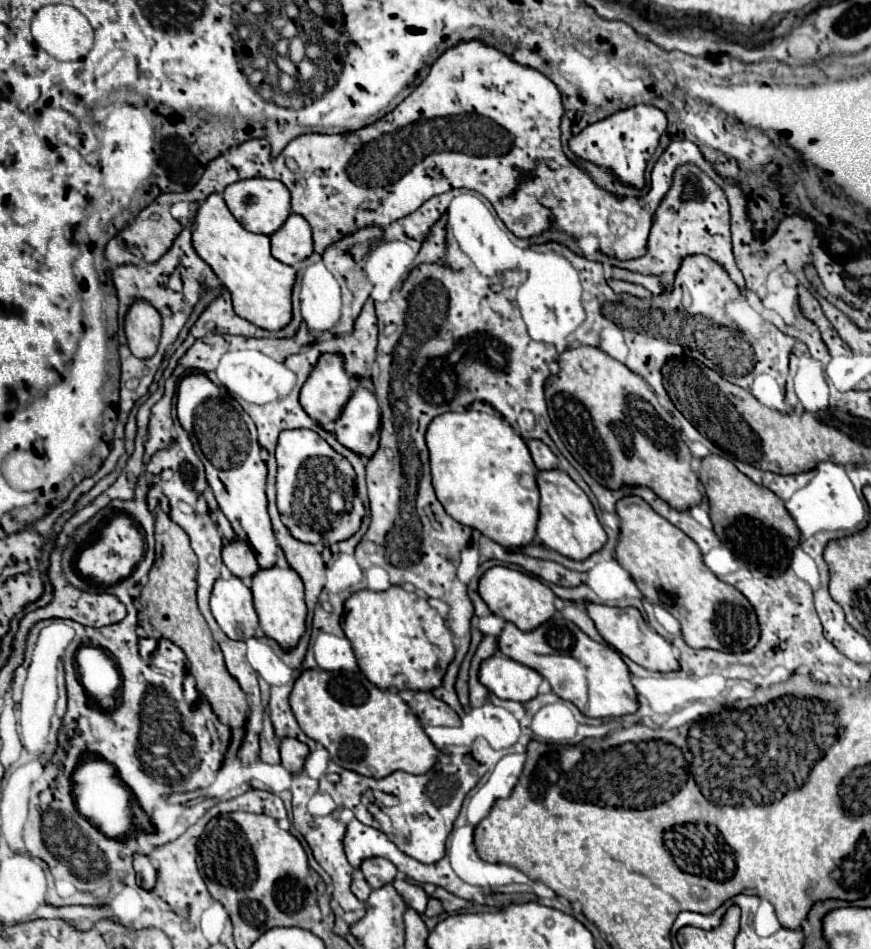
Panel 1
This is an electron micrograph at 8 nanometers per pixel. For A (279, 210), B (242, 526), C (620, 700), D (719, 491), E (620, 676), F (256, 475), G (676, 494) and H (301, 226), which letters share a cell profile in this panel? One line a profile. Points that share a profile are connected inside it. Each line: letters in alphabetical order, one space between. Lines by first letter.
A
B F
C E
D
G
H

